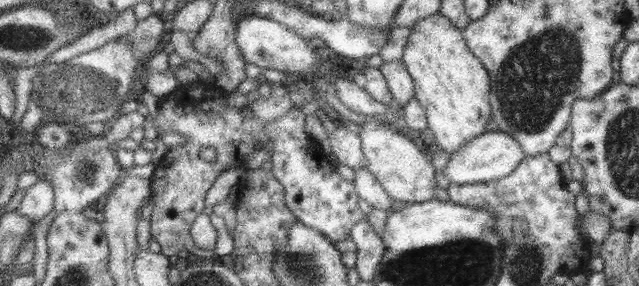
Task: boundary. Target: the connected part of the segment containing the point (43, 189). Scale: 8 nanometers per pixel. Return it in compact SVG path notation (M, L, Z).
M43 176L26 190L16 211L37 222L45 218L49 212L53 212L52 209L56 210L55 202L55 186L49 178Z

